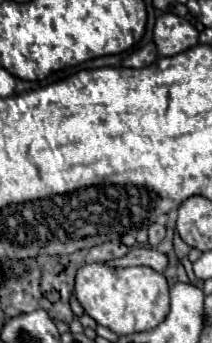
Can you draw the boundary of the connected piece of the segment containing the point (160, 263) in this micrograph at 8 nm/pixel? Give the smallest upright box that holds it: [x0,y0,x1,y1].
[108,247,168,273]

